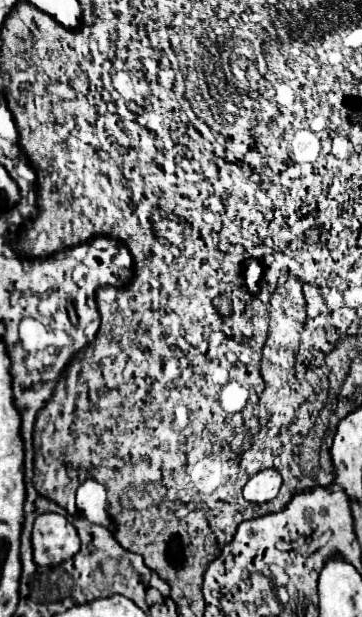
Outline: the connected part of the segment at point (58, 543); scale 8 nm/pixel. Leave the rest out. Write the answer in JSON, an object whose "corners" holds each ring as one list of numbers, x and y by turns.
{"corners":[[40,514,32,530,32,548,38,566,56,566,80,550,80,538,64,516]]}

